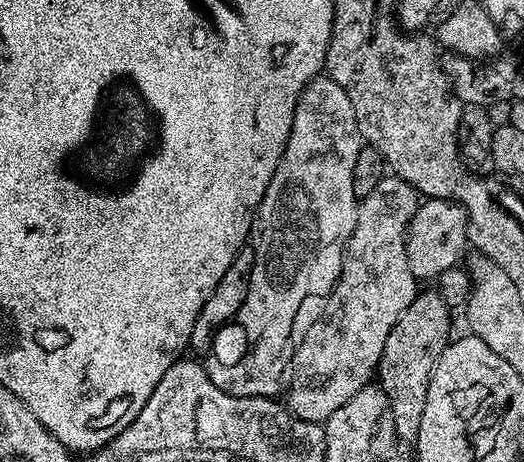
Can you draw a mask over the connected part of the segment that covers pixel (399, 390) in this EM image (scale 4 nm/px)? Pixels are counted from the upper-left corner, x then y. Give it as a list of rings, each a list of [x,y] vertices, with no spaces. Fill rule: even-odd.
[[[434,288],[424,293],[423,290],[416,292],[413,303],[401,311],[401,319],[393,323],[393,331],[389,331],[389,339],[385,339],[385,351],[381,351],[377,370],[377,384],[391,401],[391,414],[400,442],[414,443],[419,438],[421,415],[425,411],[433,367],[437,367],[437,359],[441,359],[453,337],[451,315],[452,310]]]

